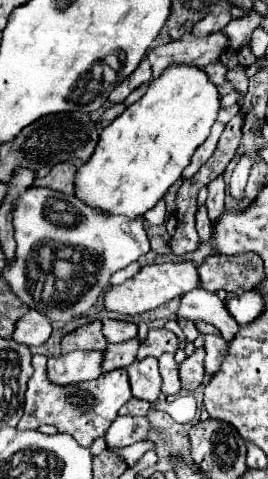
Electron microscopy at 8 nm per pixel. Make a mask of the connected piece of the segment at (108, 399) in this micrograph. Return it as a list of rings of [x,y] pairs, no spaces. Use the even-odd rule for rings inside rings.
[[[33,355],[33,375],[29,379],[29,387],[25,393],[23,417],[19,421],[19,429],[37,429],[41,423],[55,425],[59,433],[69,433],[79,445],[91,447],[97,437],[105,437],[111,423],[117,419],[119,407],[131,399],[131,389],[127,381],[127,373],[123,369],[115,369],[111,373],[99,375],[93,381],[83,381],[67,387],[59,387],[49,383],[47,379],[47,357]]]

